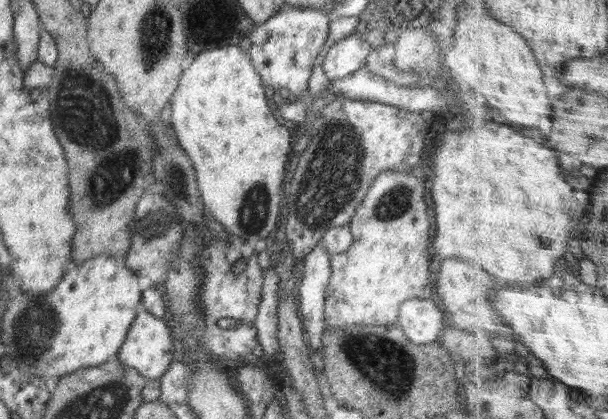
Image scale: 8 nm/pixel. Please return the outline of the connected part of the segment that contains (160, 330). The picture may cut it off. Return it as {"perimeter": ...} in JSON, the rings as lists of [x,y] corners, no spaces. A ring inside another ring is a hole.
{"perimeter":[[[141,305],[136,309],[136,316],[131,322],[127,337],[123,341],[123,345],[119,348],[115,357],[127,367],[137,370],[143,377],[148,380],[160,379],[160,377],[167,371],[171,359],[173,359],[173,337],[171,336],[171,325],[167,324],[168,317],[155,317],[149,313]]]}

